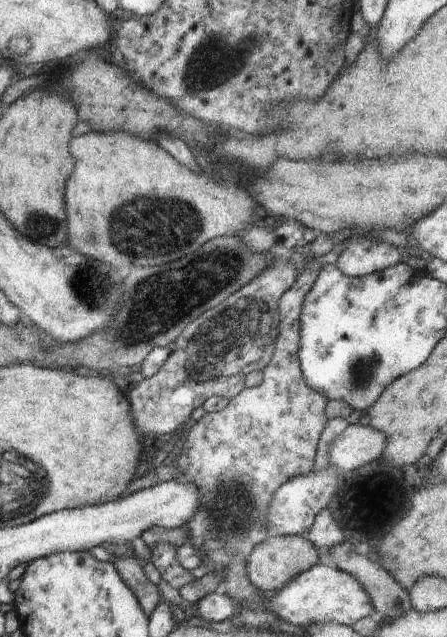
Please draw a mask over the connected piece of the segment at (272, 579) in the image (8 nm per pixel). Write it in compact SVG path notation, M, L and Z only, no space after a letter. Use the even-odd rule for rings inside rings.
M300 535L269 536L264 542L260 542L252 549L252 554L248 556L246 572L248 572L250 582L261 593L266 590L274 592L274 590L282 590L293 578L318 564L319 559L316 546L312 542L308 542L306 537Z

